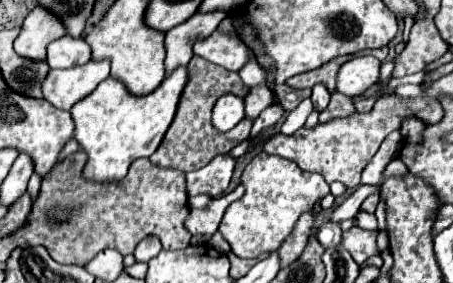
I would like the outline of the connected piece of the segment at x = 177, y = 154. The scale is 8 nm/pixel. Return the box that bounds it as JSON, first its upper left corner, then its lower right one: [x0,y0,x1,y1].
[150,55,248,173]

